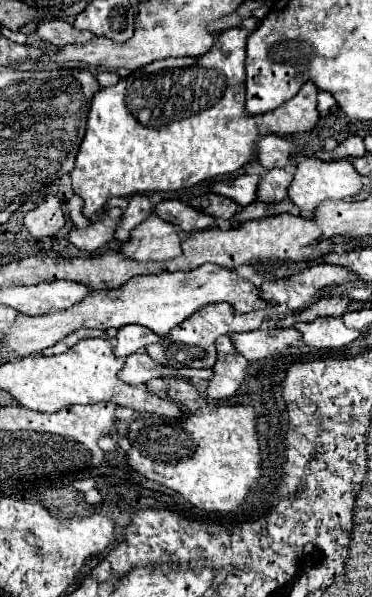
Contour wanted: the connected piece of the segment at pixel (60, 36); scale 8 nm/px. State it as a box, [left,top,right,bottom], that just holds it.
[37,19,93,47]

